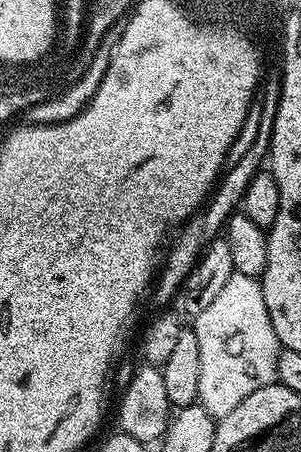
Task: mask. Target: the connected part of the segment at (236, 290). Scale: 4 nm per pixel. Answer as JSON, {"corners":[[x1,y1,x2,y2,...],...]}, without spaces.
{"corners":[[234,274,229,276,225,288,205,307,205,312,194,315,193,329,197,336,197,345,201,348,201,388,198,405,205,408,212,418,218,420,229,416,245,396,253,396,257,388,265,388,276,381,277,356,281,349,273,324,269,320,269,308,265,308,263,284,253,276]]}

